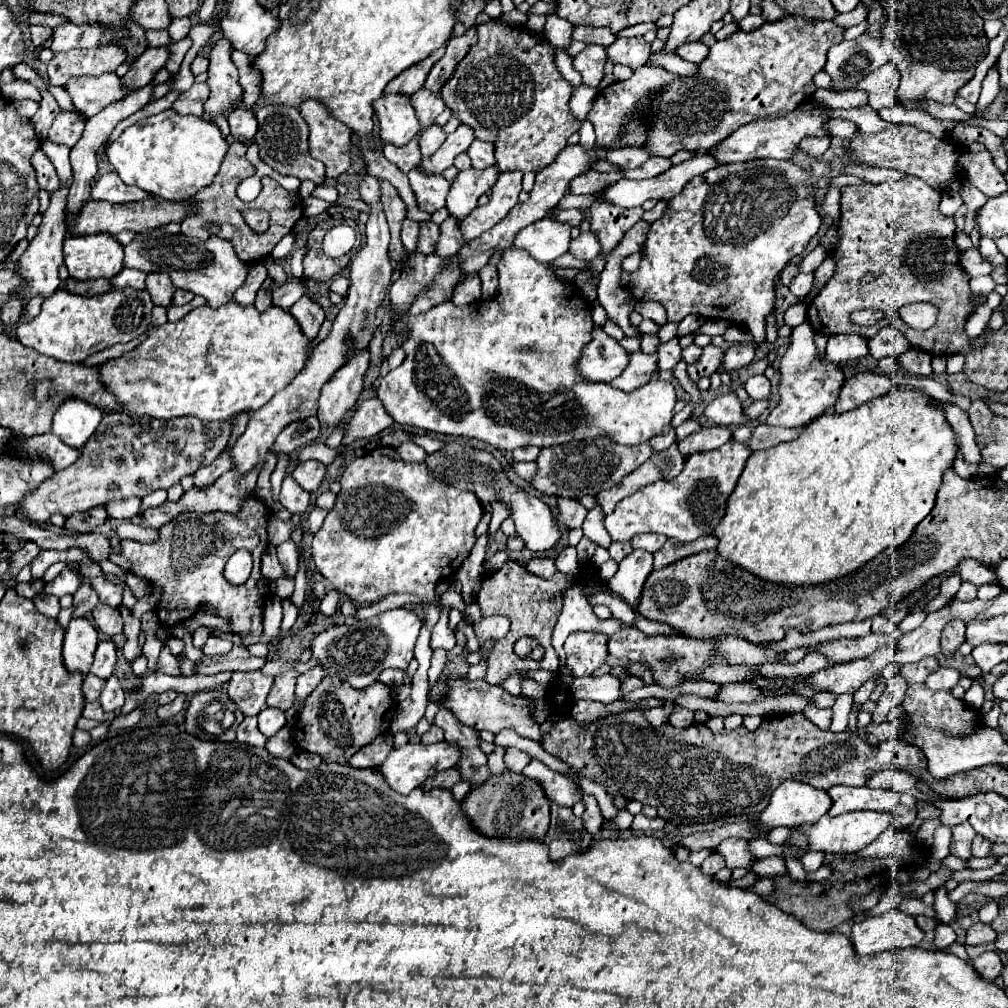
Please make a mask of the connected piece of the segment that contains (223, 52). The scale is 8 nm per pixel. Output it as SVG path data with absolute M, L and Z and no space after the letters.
M222 38L214 44L210 54L210 68L208 68L208 86L210 86L210 98L206 100L206 118L214 120L218 114L232 112L234 100L242 96L242 88L238 84L238 70L230 58L232 54L232 42Z

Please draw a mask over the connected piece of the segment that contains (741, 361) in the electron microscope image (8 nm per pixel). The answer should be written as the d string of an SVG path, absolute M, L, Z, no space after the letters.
M738 344L736 346L730 346L724 354L724 360L722 360L722 366L730 372L730 370L738 370L738 368L744 368L748 366L752 360L754 360L754 354L756 354L756 348L750 346L750 344Z

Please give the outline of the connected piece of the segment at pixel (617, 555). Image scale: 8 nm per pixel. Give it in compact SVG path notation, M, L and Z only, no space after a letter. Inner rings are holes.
M612 542L612 546L608 550L616 562L622 562L632 552L632 546L630 546L630 542Z

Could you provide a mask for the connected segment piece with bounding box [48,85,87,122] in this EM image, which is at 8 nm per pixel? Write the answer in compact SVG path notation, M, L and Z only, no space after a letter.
M49 85L48 90L54 96L54 98L56 99L58 105L62 109L64 109L66 111L75 111L75 112L78 112L80 114L81 118L84 120L84 122L87 121L87 117L84 114L82 114L74 106L71 97L69 96L69 94L63 88Z

